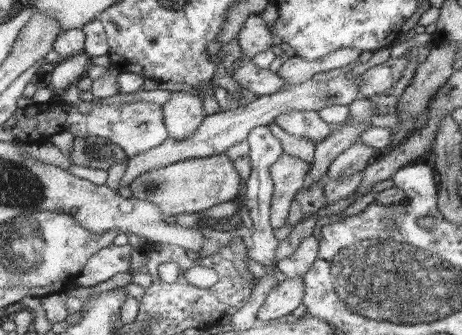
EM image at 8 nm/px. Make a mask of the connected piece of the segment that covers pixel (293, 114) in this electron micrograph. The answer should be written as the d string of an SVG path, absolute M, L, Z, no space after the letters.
M288 111L276 117L274 122L287 133L308 137L316 145L329 137L333 128L317 114L317 111Z

